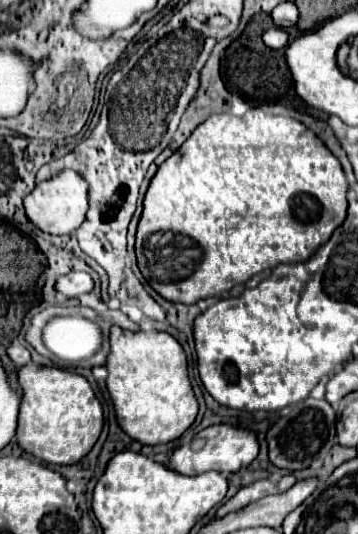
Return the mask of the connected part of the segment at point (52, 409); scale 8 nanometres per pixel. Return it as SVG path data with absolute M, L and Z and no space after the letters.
M36 363L18 369L18 383L22 387L16 427L18 445L44 463L72 465L80 461L92 449L104 425L102 407L90 383L82 375Z

